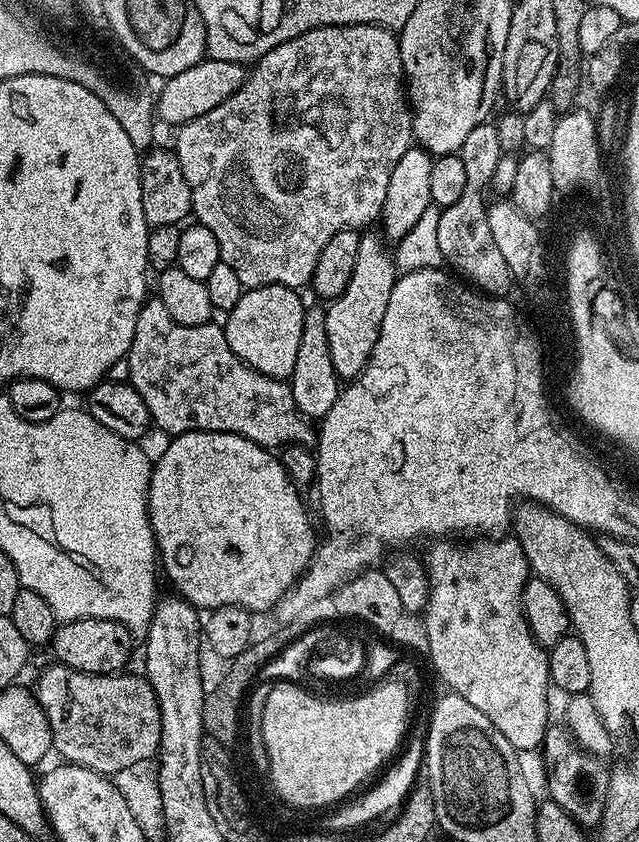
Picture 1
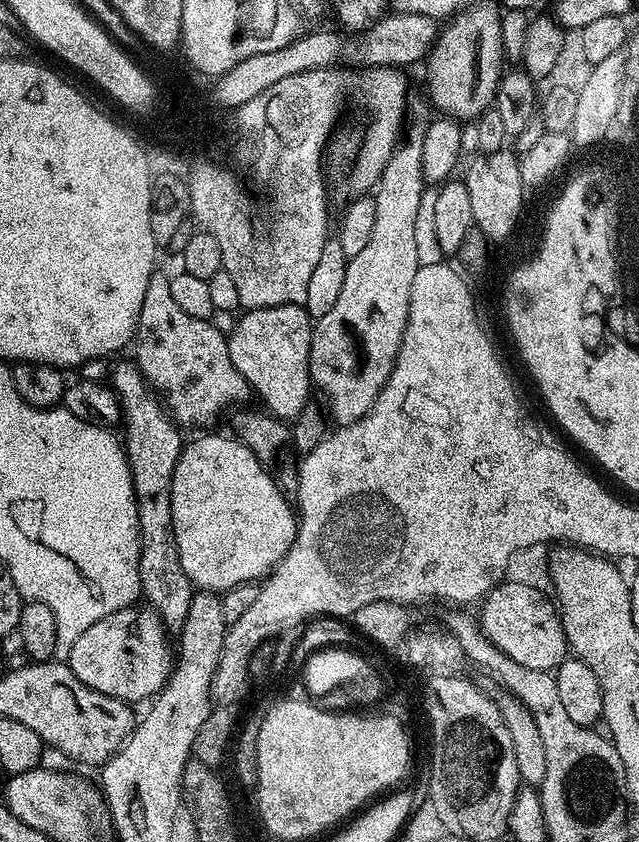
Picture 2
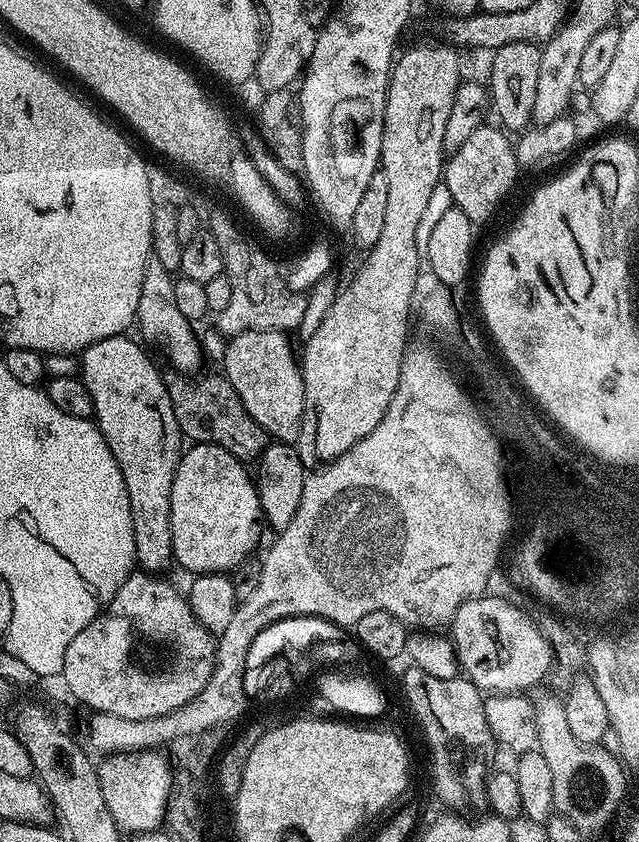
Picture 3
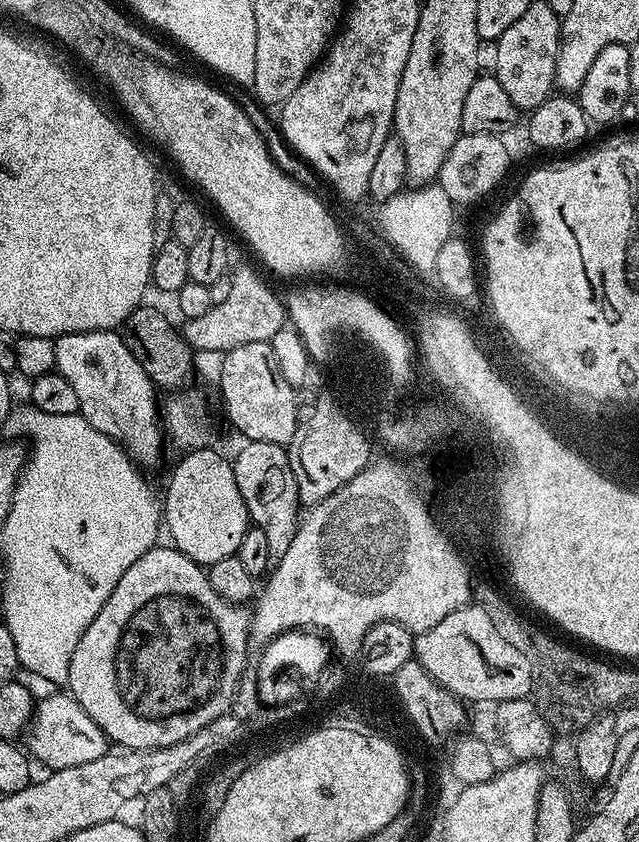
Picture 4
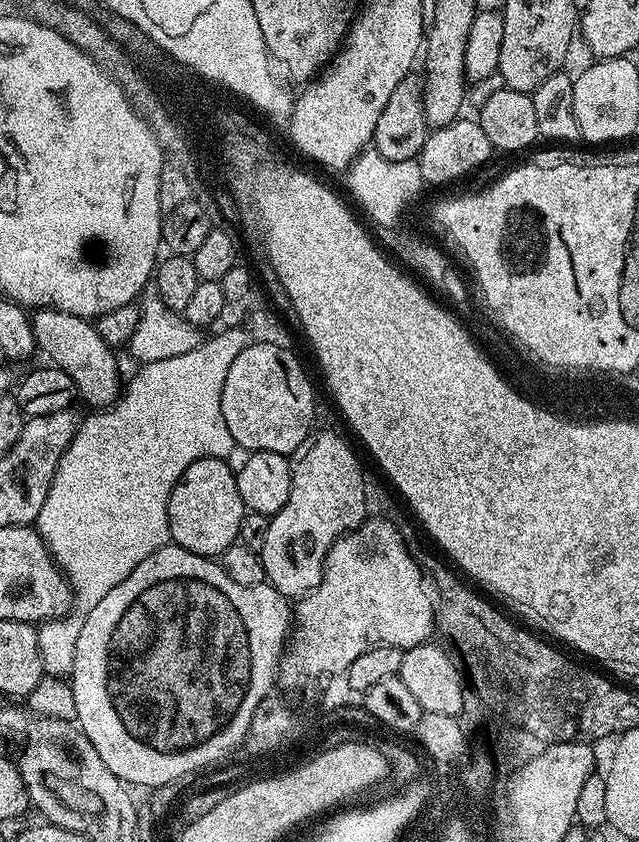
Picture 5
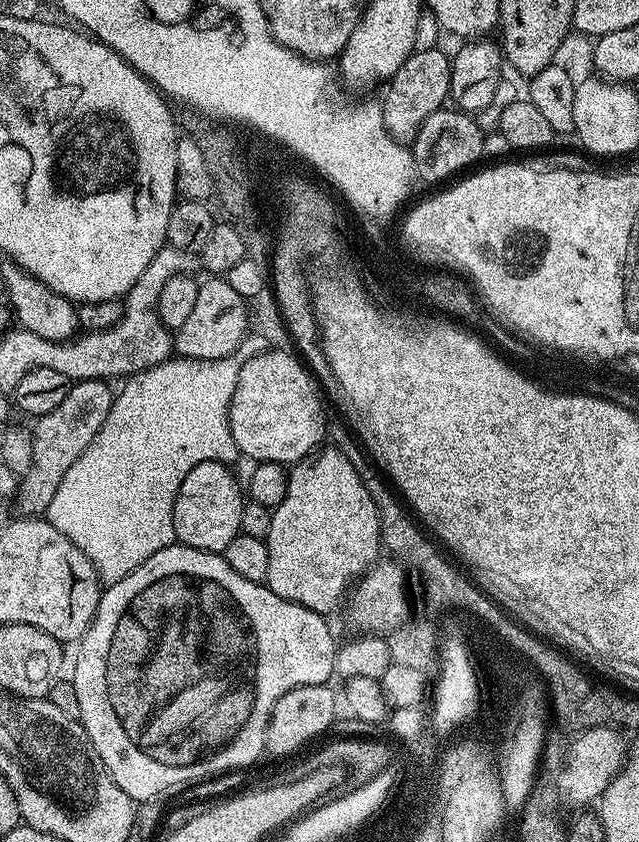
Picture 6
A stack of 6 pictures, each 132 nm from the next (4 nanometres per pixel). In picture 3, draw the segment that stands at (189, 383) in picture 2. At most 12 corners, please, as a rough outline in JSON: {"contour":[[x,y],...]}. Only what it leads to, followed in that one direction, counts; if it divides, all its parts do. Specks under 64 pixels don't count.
{"contour":[[148,262],[136,311],[143,343],[177,372],[206,355],[193,321],[174,302],[174,276]]}

